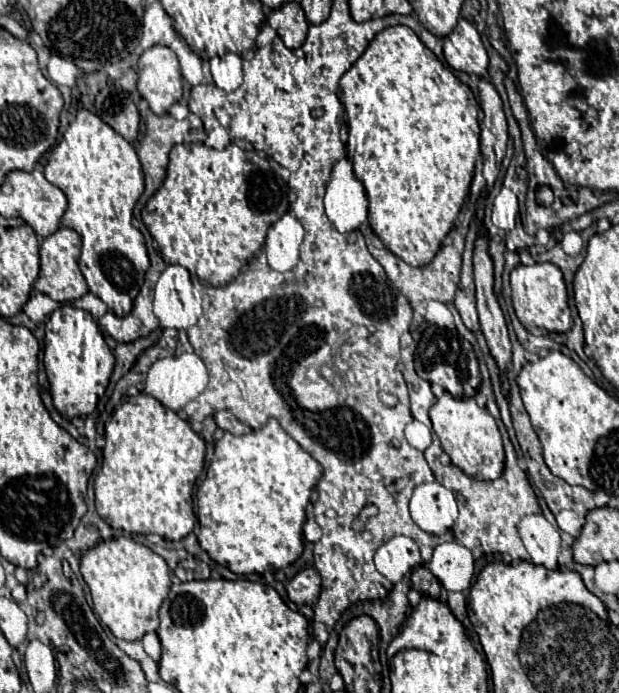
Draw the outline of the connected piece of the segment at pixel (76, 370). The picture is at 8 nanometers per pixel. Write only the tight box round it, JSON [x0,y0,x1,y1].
[43,305,115,419]

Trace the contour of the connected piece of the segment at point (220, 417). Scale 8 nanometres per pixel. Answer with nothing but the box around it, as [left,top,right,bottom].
[213,411,245,435]

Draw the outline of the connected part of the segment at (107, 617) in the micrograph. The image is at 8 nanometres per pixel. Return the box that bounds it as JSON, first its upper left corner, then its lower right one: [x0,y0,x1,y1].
[81,537,171,641]

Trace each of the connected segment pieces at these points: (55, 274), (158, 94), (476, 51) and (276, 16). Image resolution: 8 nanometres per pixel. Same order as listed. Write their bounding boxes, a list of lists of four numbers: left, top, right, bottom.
[[35,227,89,303],[137,45,183,115],[443,19,489,79],[269,3,309,49]]

